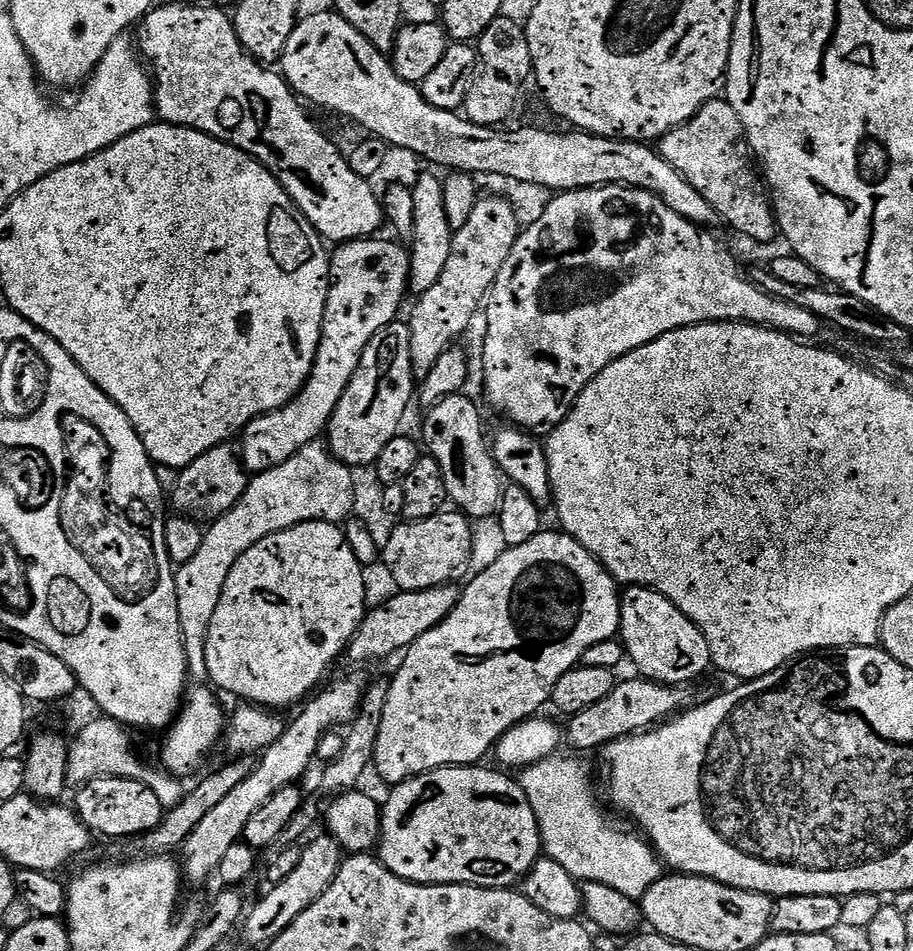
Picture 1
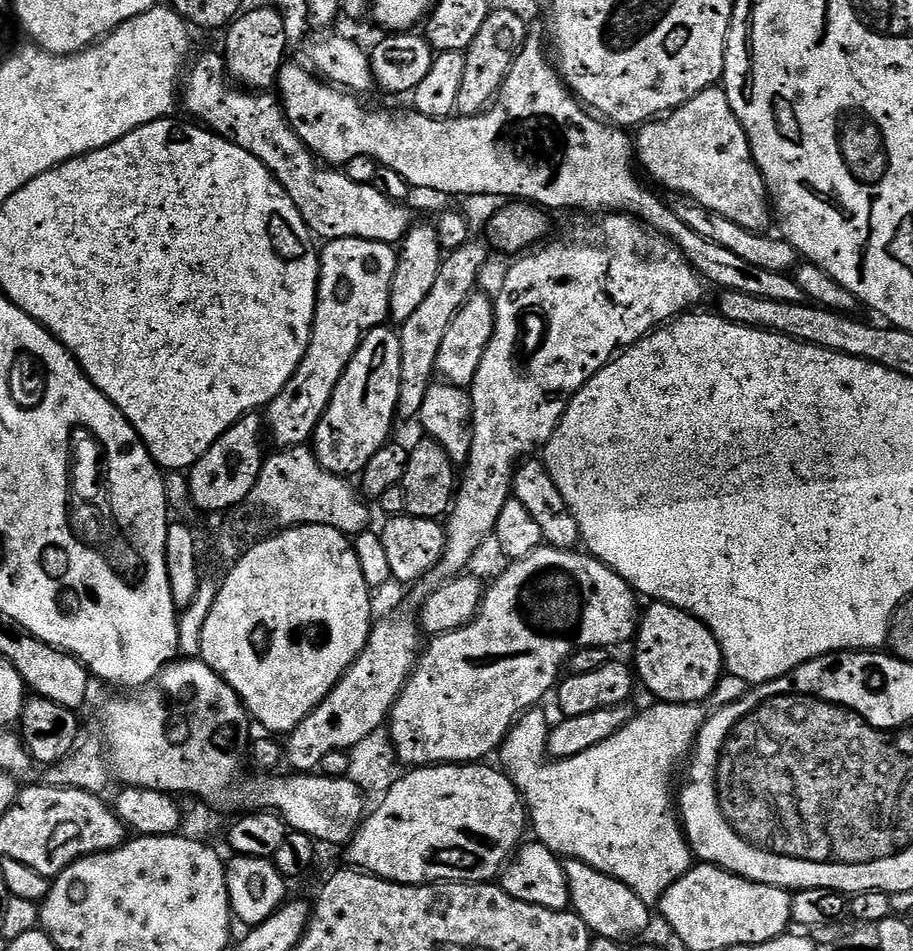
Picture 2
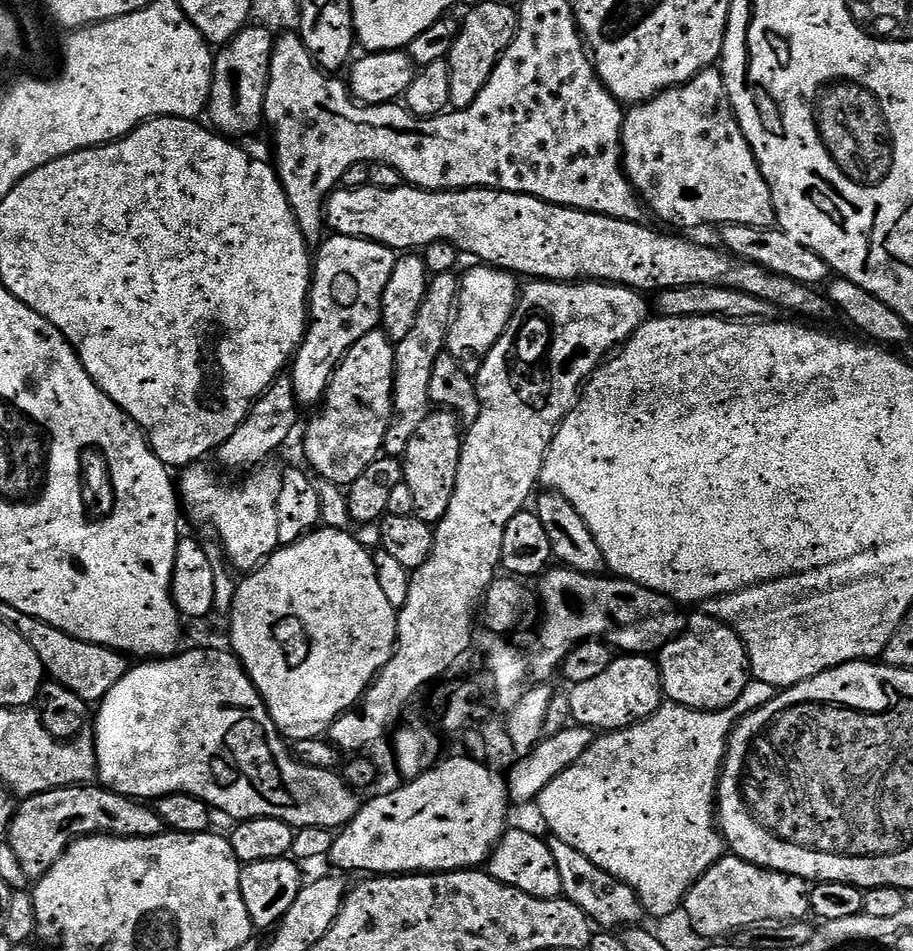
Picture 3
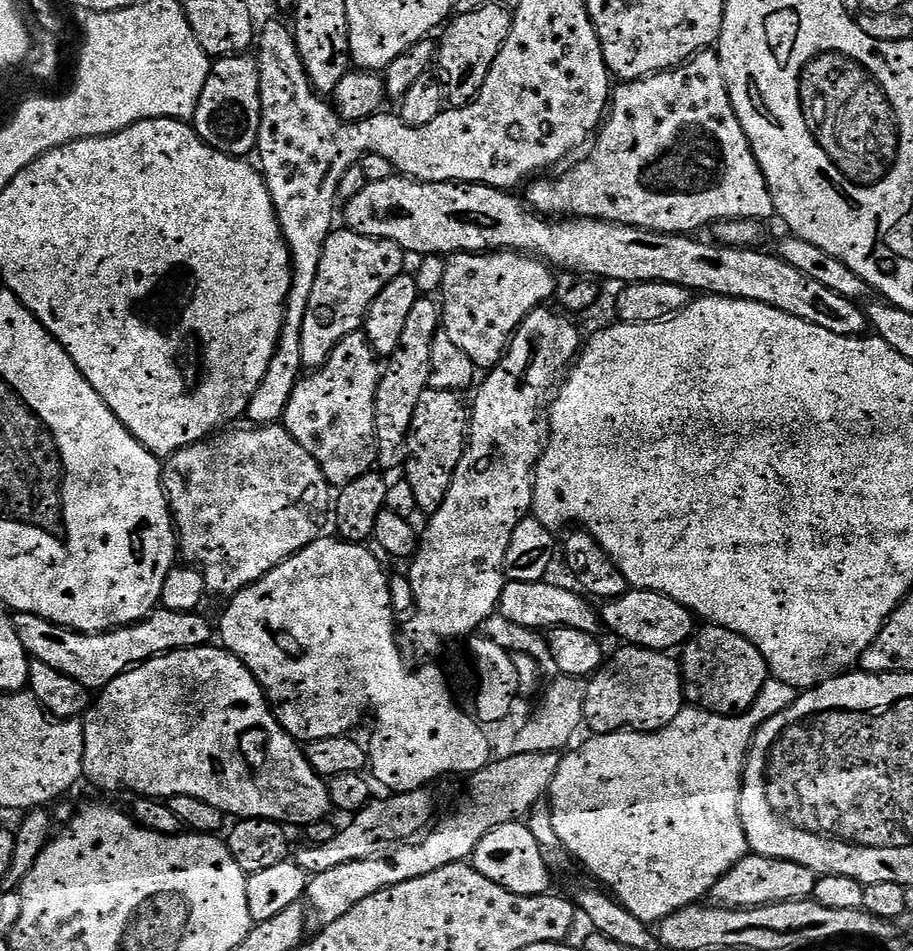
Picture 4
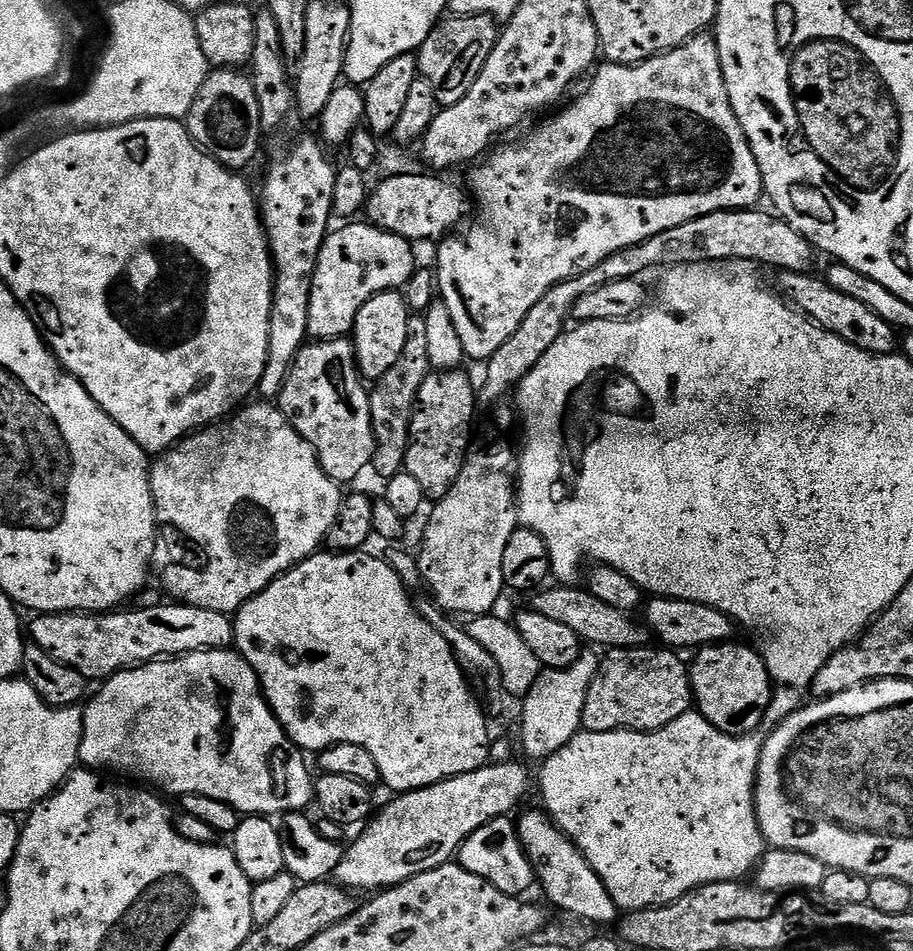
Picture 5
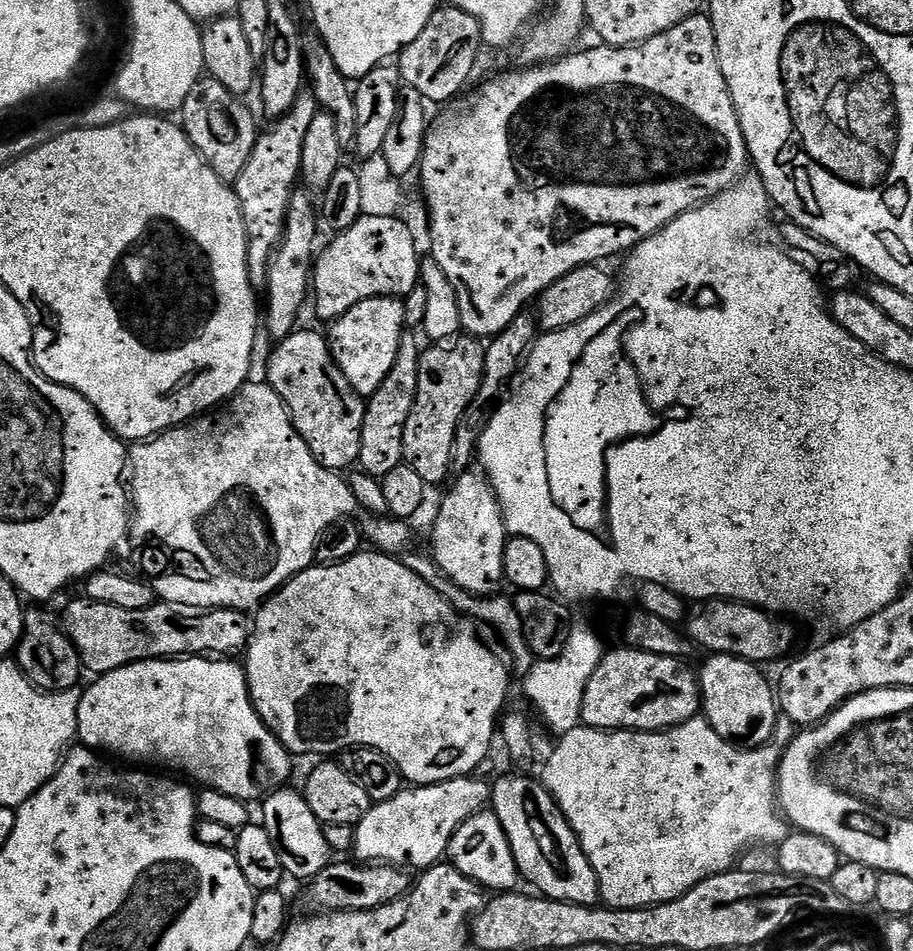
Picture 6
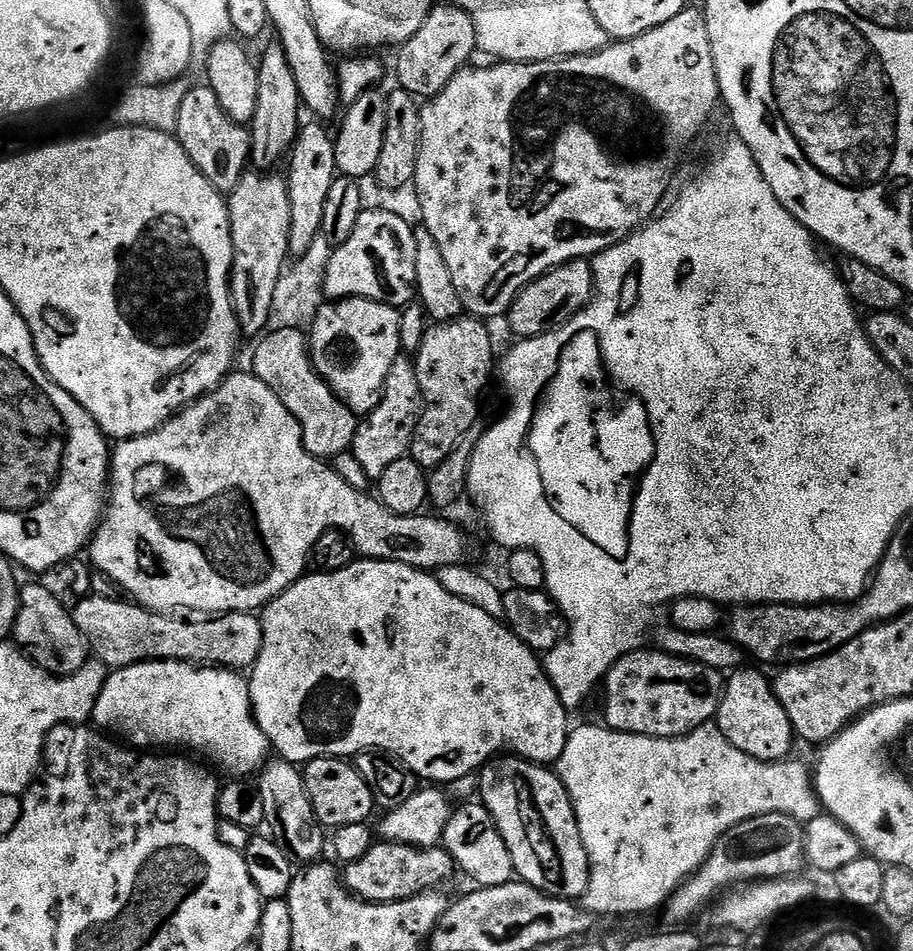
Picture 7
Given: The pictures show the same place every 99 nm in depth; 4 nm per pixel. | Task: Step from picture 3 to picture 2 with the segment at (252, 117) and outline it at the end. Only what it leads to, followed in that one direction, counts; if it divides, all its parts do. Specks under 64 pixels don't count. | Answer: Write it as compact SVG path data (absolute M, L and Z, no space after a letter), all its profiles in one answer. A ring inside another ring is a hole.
M273 8L245 11L228 25L223 36L222 55L229 77L245 90L271 89L290 49L282 14Z

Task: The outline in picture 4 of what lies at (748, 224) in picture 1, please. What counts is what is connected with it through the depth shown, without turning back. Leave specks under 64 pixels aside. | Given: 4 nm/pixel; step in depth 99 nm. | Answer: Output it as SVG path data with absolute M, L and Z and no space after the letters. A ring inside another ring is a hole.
M712 50L702 51L668 72L617 83L610 92L604 123L587 152L585 160L578 161L557 180L536 178L527 185L527 203L539 215L606 220L609 224L645 228L647 232L692 234L695 228L712 226L721 220L768 222L776 211L768 184L730 102L720 57Z

